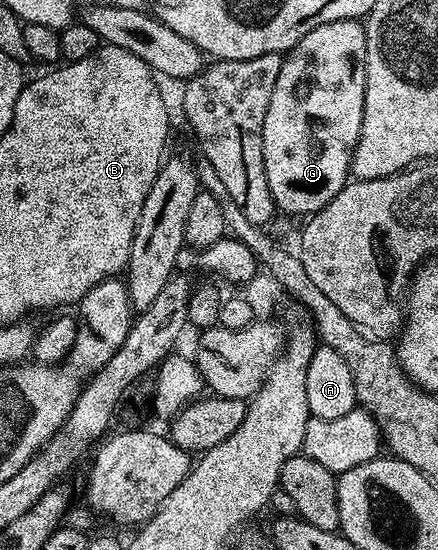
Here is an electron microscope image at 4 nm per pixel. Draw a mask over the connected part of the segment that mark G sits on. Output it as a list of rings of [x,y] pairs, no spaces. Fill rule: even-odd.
[[[351,18],[350,20],[334,20],[330,24],[322,24],[310,32],[306,32],[306,36],[302,36],[302,40],[298,40],[298,44],[283,55],[284,63],[278,72],[278,80],[274,84],[274,92],[270,96],[270,108],[266,108],[266,120],[262,128],[262,152],[266,164],[266,184],[270,184],[270,194],[274,196],[277,211],[281,215],[283,213],[304,214],[303,216],[316,214],[322,208],[326,208],[326,204],[330,204],[330,200],[334,200],[334,196],[338,196],[338,192],[342,192],[342,188],[348,185],[352,168],[352,154],[356,150],[358,136],[362,128],[364,69],[366,68],[365,48],[364,26],[357,19]]]

